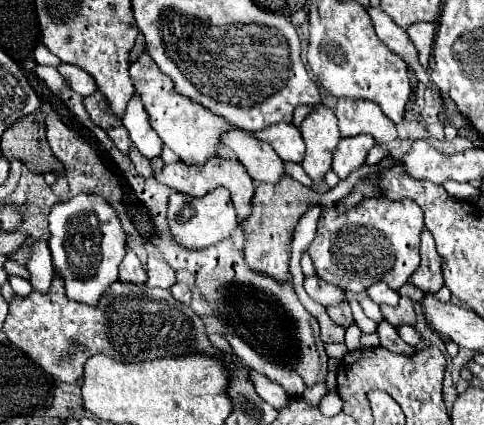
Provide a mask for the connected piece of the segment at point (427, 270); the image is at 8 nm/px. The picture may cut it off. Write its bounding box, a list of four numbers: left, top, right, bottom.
[413,227,443,291]

